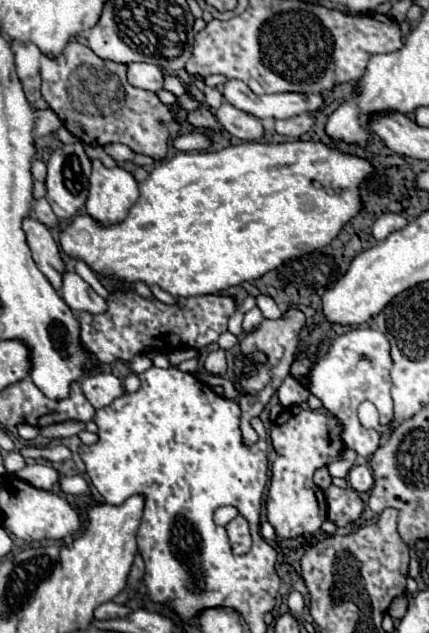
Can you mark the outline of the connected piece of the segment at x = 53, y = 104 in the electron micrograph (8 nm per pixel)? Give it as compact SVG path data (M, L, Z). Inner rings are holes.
M71 40L57 58L41 56L41 80L43 80L41 96L45 98L49 108L61 118L65 128L85 144L105 146L105 144L121 142L121 144L127 144L137 154L147 154L155 160L161 160L167 152L169 140L175 138L181 130L181 124L179 124L175 112L169 106L165 106L157 98L155 92L135 88L127 82L125 64L115 64L111 60L103 60L89 46L83 46L77 40Z

